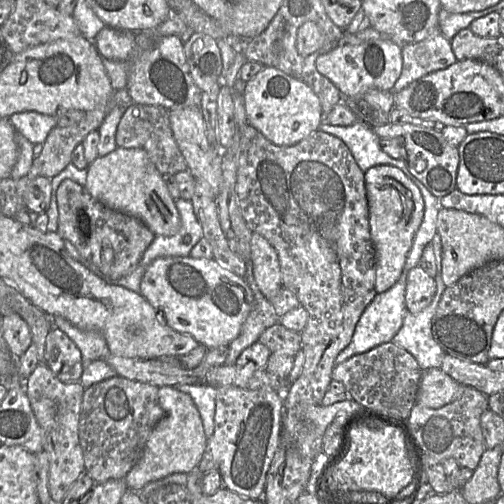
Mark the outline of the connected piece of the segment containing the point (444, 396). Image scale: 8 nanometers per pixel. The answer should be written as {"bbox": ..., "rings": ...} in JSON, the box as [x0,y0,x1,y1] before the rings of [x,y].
{"bbox":[416,367,465,409],"rings":[[[440,367],[422,371],[421,381],[416,394],[416,403],[432,409],[441,408],[454,400],[460,386],[465,385],[457,383],[453,378],[444,373]]]}

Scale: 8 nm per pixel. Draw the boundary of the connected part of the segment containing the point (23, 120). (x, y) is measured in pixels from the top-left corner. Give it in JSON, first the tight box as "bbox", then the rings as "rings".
{"bbox":[8,111,57,145],"rings":[[[35,111],[15,113],[8,119],[16,132],[33,145],[43,144],[50,131],[57,126],[55,117]]]}

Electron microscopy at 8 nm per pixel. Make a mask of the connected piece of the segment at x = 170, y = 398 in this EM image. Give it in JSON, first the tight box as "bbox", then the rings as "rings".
{"bbox":[124,386,207,491],"rings":[[[175,386],[158,389],[163,417],[150,434],[137,463],[124,477],[128,489],[140,491],[152,481],[163,479],[173,473],[190,473],[197,467],[206,452],[207,437],[200,413],[190,395]]]}

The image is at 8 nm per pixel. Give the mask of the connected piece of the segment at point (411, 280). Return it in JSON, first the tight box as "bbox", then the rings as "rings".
{"bbox":[405,265,436,314],"rings":[[[420,265],[412,268],[407,275],[405,303],[408,312],[415,314],[426,308],[436,292],[434,278],[429,276]]]}

